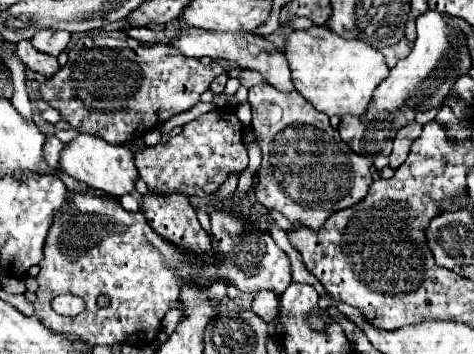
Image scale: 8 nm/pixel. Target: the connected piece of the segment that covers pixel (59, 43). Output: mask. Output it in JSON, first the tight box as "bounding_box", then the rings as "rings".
{"bounding_box":[32,30,70,56],"rings":[[[40,30],[32,38],[32,46],[38,52],[50,54],[50,56],[60,56],[70,42],[70,34],[64,30]]]}

